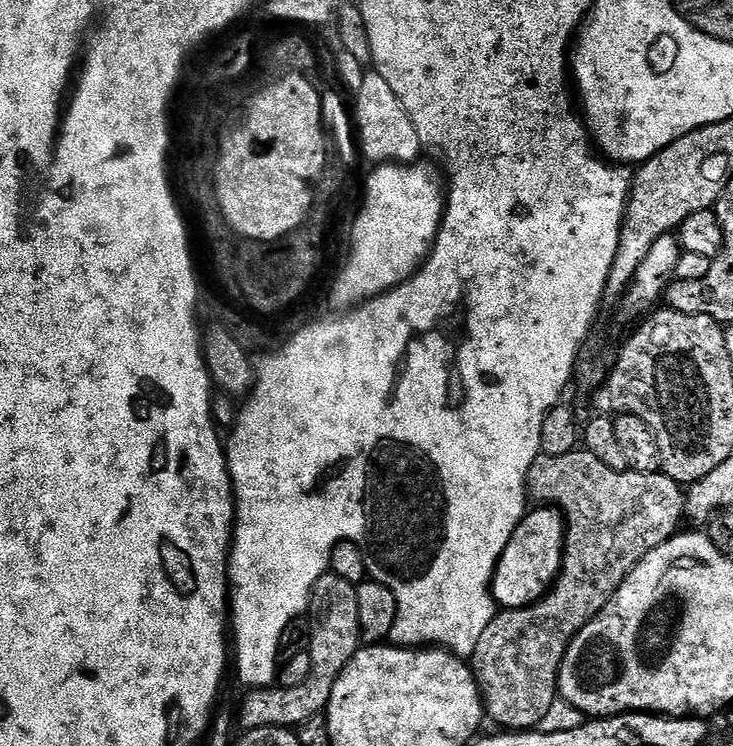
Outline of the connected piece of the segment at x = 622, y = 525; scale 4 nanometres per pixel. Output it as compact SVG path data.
M577 450L557 456L539 455L528 471L528 494L533 501L544 506L555 506L564 513L564 557L560 575L541 600L527 604L525 608L509 608L497 611L486 626L470 667L476 674L476 684L484 698L484 710L489 721L493 720L504 730L532 730L548 716L548 711L558 704L560 667L570 642L610 602L622 582L662 542L681 531L680 519L686 516L686 492L677 480L671 480L663 471L619 472L602 466L594 454Z

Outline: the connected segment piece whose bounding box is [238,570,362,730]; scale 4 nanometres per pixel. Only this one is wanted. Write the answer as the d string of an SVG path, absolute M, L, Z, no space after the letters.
M331 570L324 573L322 578L318 578L316 585L312 587L312 599L308 606L307 615L312 616L312 633L308 636L308 644L306 644L306 651L310 654L310 675L306 678L306 682L302 682L302 686L290 686L289 688L281 688L273 686L271 688L254 688L247 693L248 697L244 700L244 705L240 708L240 720L238 716L238 724L241 729L251 730L254 728L286 728L295 730L301 724L306 723L310 718L321 715L327 709L330 702L330 694L334 694L334 682L338 682L338 678L342 674L342 670L346 670L346 666L350 662L350 658L354 658L354 654L359 652L362 647L360 638L360 627L358 626L358 594L356 593L356 585L346 582L346 578L338 578Z

